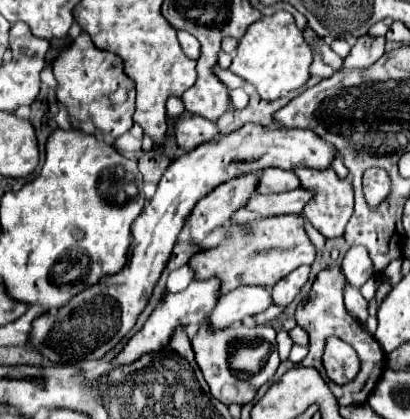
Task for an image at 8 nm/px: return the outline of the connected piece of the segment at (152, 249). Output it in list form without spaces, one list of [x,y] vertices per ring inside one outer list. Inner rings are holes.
[[[245,123],[241,129],[221,135],[217,141],[207,141],[189,153],[171,161],[157,193],[147,201],[143,213],[135,219],[129,261],[115,275],[105,275],[99,283],[77,293],[67,305],[43,313],[31,323],[29,343],[47,361],[55,365],[77,365],[89,359],[101,359],[111,351],[135,325],[139,313],[145,309],[151,291],[169,261],[175,239],[185,223],[185,217],[195,203],[213,187],[247,173],[259,173],[265,167],[295,169],[295,167],[329,167],[335,157],[333,145],[319,139],[309,129],[287,129],[283,125],[263,127],[259,123]],[[67,341],[67,343],[61,343]]]

